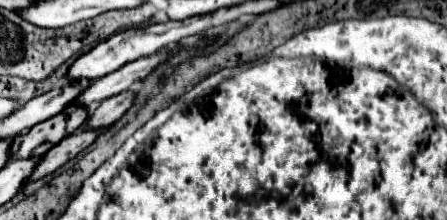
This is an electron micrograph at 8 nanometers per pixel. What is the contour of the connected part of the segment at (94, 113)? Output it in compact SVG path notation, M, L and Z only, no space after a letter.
M124 91L124 93L118 93L118 95L110 97L110 99L104 99L98 107L94 107L90 111L86 123L80 129L82 131L96 131L96 129L112 125L132 105L132 99L134 99L132 91Z

